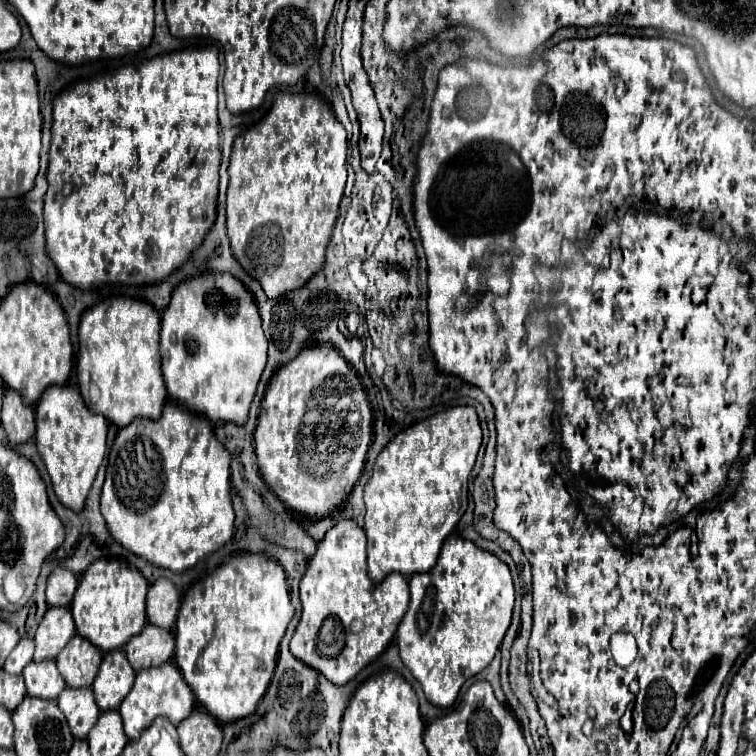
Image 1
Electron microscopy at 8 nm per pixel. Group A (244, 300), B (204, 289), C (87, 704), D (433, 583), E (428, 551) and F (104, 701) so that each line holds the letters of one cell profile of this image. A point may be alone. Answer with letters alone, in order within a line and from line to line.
A B
C
D
E
F

